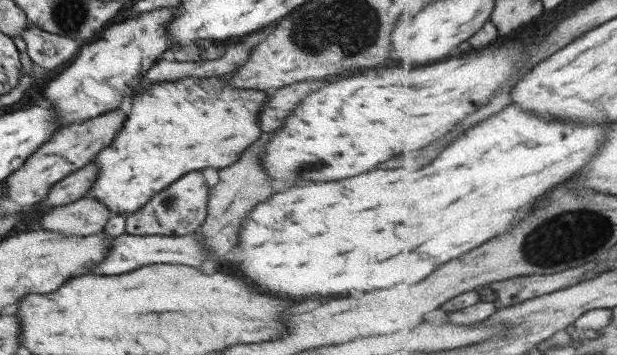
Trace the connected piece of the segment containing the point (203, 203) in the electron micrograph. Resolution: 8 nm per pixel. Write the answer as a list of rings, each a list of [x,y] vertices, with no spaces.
[[[199,172],[187,173],[163,191],[157,192],[139,210],[126,215],[125,234],[131,235],[189,235],[201,226],[207,216],[209,187]]]

